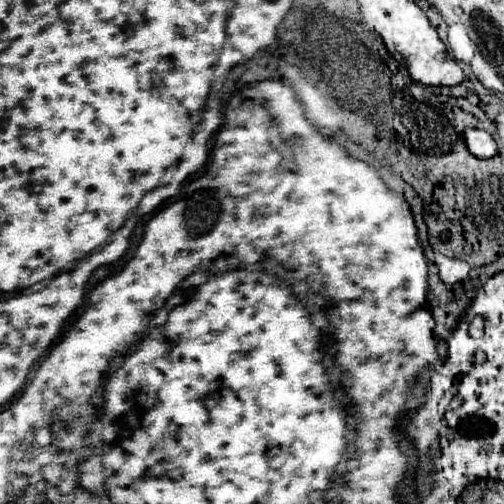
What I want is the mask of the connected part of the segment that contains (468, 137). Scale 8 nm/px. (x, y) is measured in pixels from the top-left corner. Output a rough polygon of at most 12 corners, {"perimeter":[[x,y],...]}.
{"perimeter":[[481,128],[463,134],[467,150],[475,158],[493,158],[495,140]]}

